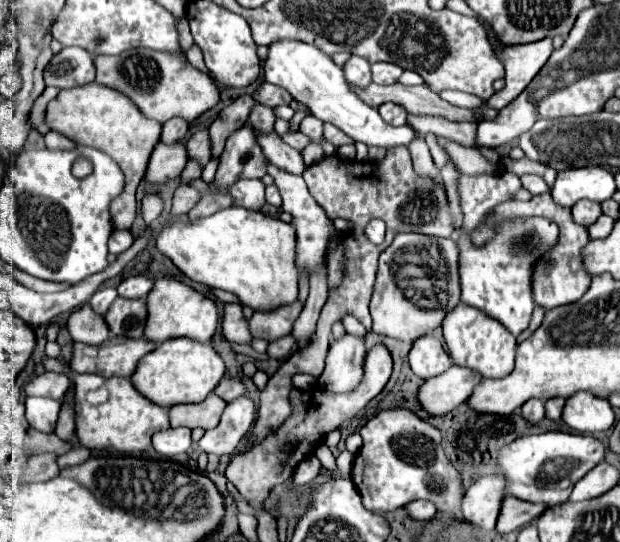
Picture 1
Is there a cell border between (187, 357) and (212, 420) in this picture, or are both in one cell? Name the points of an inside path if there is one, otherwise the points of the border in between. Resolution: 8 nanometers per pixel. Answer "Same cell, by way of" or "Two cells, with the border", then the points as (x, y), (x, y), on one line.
Two cells, with the border (168, 409), (171, 408), (171, 406), (176, 406), (177, 404), (202, 402), (211, 392), (213, 392)

